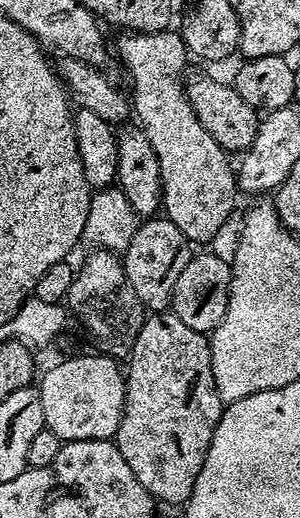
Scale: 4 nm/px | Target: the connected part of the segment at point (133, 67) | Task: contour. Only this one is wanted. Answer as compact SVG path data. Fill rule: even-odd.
M123 32L116 57L126 64L126 73L134 88L132 109L136 117L138 113L137 124L148 135L148 143L152 143L152 151L156 151L160 159L164 215L184 231L191 243L198 243L212 240L229 223L240 190L235 166L230 166L231 154L204 131L204 123L200 123L196 111L192 111L184 80L188 73L188 50L181 32L170 32Z

